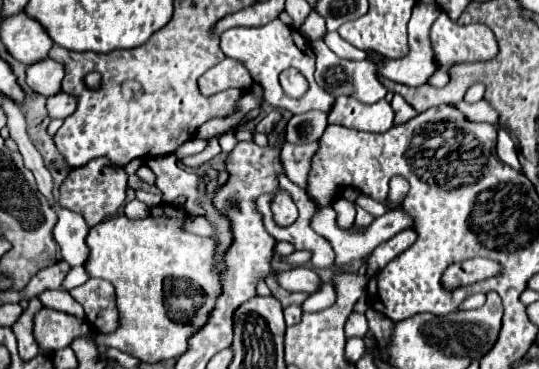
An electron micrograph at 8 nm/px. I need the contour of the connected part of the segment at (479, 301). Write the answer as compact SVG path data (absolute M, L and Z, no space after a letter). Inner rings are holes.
M472 294L458 306L458 310L474 310L474 308L480 308L484 302L486 302L484 294Z

